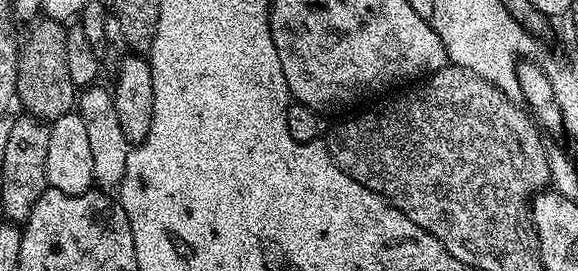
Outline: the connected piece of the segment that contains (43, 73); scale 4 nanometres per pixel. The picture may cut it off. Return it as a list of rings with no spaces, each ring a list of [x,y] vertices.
[[[40,17],[31,24],[28,36],[23,36],[20,48],[20,60],[16,70],[16,99],[21,103],[27,114],[33,115],[36,119],[51,121],[62,117],[67,111],[73,110],[78,103],[78,89],[74,81],[70,81],[70,73],[66,66],[66,33],[68,27],[61,20]]]

